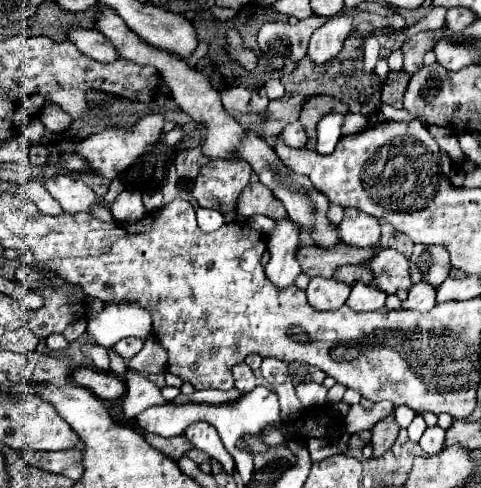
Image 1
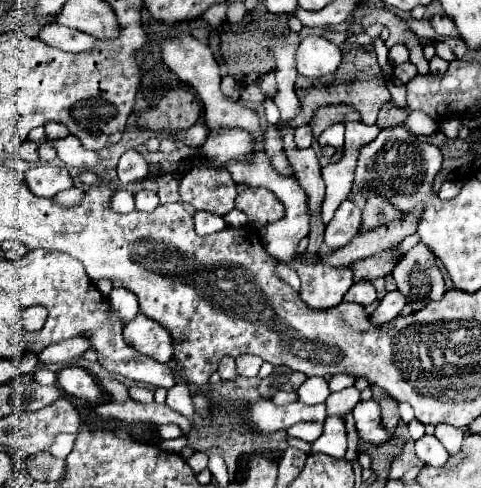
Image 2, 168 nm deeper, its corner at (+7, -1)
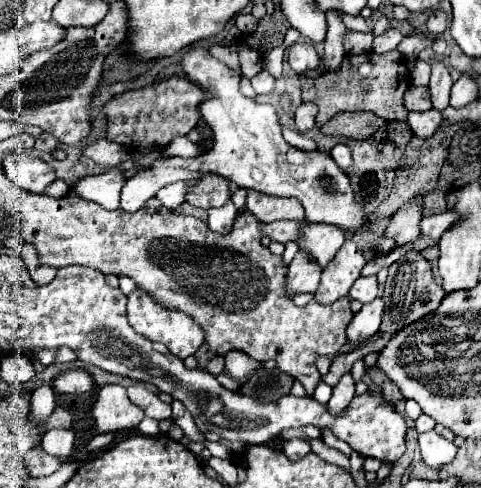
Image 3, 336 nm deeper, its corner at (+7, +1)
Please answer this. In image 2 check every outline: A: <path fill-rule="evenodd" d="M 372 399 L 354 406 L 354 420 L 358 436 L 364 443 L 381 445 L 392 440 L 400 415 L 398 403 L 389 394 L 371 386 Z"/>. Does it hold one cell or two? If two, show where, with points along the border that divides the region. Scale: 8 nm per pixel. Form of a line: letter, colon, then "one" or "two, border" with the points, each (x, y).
A: two, border (371, 399), (378, 405), (382, 427), (392, 436)

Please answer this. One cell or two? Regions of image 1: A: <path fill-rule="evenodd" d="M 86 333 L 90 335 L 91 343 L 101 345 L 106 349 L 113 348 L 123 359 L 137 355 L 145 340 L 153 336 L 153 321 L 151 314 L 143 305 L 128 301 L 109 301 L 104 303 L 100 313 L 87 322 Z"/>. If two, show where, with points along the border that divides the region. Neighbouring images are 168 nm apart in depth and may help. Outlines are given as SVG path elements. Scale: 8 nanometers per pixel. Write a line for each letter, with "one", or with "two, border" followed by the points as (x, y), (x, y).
A: two, border (144, 340), (138, 336), (126, 336), (113, 348)

